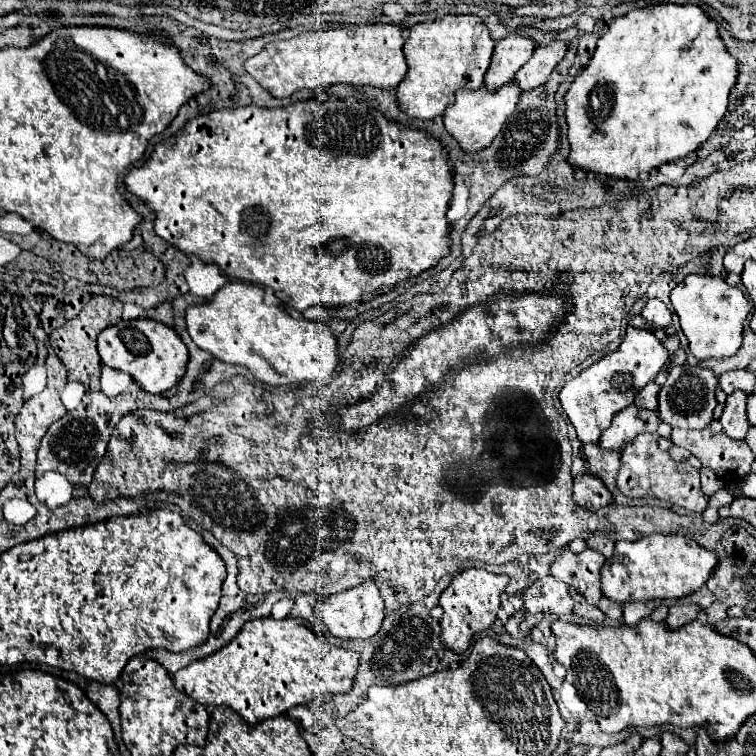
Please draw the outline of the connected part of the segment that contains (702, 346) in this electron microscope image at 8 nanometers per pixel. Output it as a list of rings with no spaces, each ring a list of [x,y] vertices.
[[[687,275],[671,291],[671,303],[675,313],[679,315],[681,329],[689,339],[689,349],[697,359],[719,359],[737,353],[737,349],[741,347],[743,325],[751,311],[751,303],[741,289],[727,285],[721,277]]]

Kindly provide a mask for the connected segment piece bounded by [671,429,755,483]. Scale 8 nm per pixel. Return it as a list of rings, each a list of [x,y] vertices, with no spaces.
[[[673,429],[671,433],[671,441],[683,449],[687,449],[693,457],[699,459],[699,463],[703,467],[709,467],[719,479],[727,481],[727,483],[739,483],[743,481],[743,477],[751,471],[751,463],[753,463],[753,453],[747,447],[745,441],[737,441],[731,439],[729,435],[721,433],[711,433],[709,429],[703,431],[687,431],[687,429]]]

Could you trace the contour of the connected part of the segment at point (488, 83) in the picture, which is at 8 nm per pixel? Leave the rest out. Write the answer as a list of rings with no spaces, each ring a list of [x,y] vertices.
[[[513,31],[511,35],[497,41],[489,71],[485,73],[485,87],[495,89],[509,83],[515,73],[531,59],[537,49],[537,41],[523,31]]]

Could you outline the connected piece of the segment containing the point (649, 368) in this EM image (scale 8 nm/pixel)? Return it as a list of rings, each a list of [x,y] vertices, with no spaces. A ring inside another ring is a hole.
[[[629,325],[619,351],[615,351],[613,355],[605,355],[601,361],[587,367],[579,377],[565,383],[559,393],[561,407],[573,423],[577,437],[583,443],[597,443],[599,435],[611,425],[613,415],[633,403],[639,389],[655,379],[667,359],[669,351],[651,331],[635,329]]]

